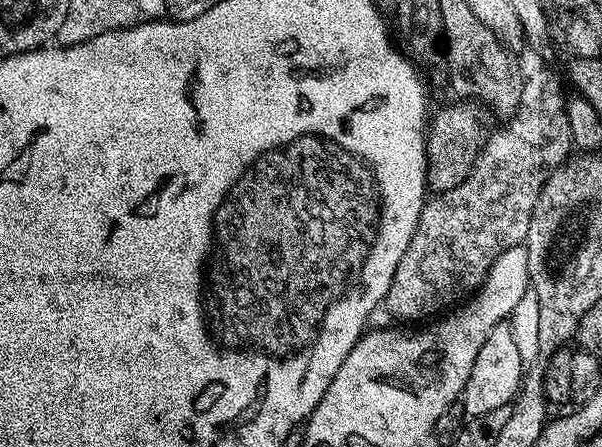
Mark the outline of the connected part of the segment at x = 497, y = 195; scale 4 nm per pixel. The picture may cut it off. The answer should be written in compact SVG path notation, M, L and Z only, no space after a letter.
M539 68L536 72L528 71L523 81L521 102L511 119L502 127L500 132L492 131L488 135L487 143L483 145L483 151L479 153L473 170L469 170L461 186L453 186L453 190L432 195L424 203L417 226L413 230L413 238L409 246L405 246L405 254L401 254L401 262L397 262L393 282L387 291L385 303L396 321L427 322L438 317L444 310L454 309L460 302L479 291L498 256L526 241L529 222L533 218L533 210L545 182L557 169L563 167L573 152L562 82L547 68Z

